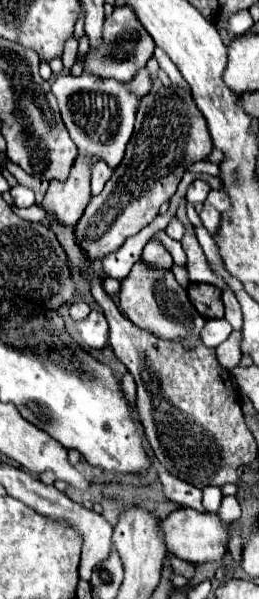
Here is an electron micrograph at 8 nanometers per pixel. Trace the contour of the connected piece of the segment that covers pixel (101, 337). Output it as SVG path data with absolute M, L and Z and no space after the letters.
M91 311L85 321L75 321L75 331L79 341L89 349L103 349L109 337L107 319L101 311Z

